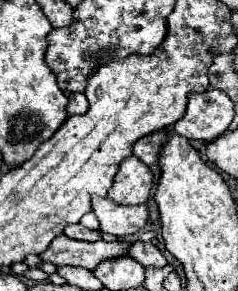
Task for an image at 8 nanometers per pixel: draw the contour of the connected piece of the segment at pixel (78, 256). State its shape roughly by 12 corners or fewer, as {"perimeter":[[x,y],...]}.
{"perimeter":[[58,235],[38,257],[94,271],[104,259],[128,255],[128,243],[86,243]]}

